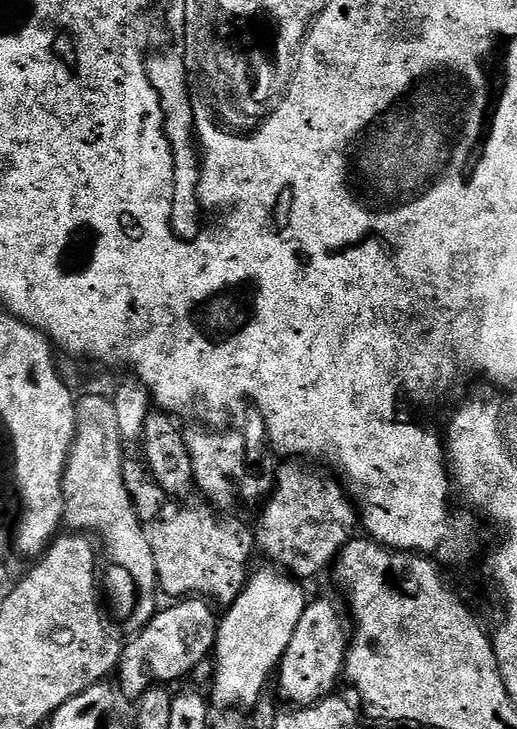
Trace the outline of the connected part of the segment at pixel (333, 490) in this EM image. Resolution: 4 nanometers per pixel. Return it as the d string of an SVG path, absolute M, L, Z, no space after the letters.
M284 462L280 473L275 473L274 491L263 505L260 528L258 524L255 529L256 548L304 582L327 564L329 567L358 532L358 508L349 489L339 479L308 464L311 463Z

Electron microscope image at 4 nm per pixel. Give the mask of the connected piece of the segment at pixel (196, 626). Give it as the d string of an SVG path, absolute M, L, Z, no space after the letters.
M180 598L169 608L164 608L132 641L123 645L120 662L118 665L118 688L125 697L133 696L139 698L152 685L171 685L171 680L180 680L191 677L194 666L198 666L198 662L208 660L213 655L216 647L216 635L220 629L218 623L218 612L216 614L211 603L204 598Z

